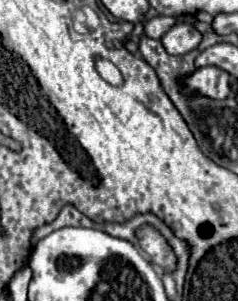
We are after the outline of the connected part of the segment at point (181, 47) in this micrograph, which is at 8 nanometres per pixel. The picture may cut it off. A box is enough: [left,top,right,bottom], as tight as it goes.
[160,23,202,55]

